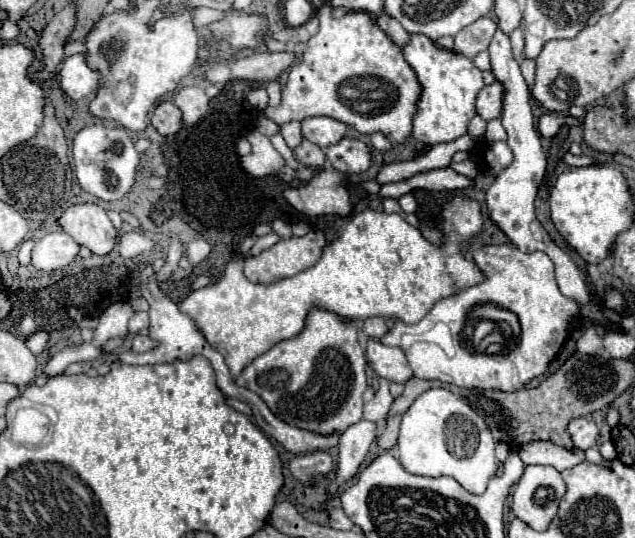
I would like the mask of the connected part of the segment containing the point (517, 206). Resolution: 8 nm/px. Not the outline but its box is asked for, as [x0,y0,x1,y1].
[486,28,590,306]

